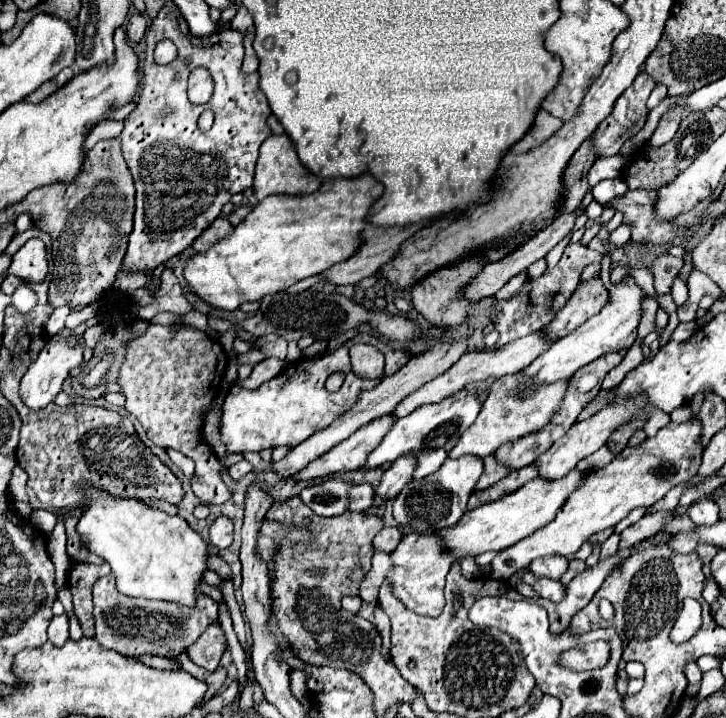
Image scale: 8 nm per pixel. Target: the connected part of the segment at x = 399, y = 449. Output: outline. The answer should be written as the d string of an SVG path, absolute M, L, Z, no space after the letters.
M465 389L461 393L457 393L457 395L453 395L453 397L447 397L441 403L421 405L411 415L395 421L395 425L389 429L389 433L381 439L379 447L375 447L367 455L361 469L385 467L385 463L389 465L389 463L393 463L395 459L399 459L403 455L413 455L417 459L417 467L413 471L413 477L415 479L427 477L429 473L433 473L433 471L437 471L441 467L441 463L449 455L449 449L453 449L453 445L457 443L461 433L477 419L479 409L481 409L479 397L475 397L473 393L469 393Z

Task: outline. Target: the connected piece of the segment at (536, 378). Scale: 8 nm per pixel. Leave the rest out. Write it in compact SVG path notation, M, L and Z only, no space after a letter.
M625 277L621 283L611 285L611 301L601 309L599 315L591 317L585 321L579 329L575 329L571 335L563 337L561 341L555 341L547 351L543 351L531 365L527 365L521 375L531 383L531 385L551 385L561 379L573 377L581 367L589 365L597 357L611 353L611 351L621 351L629 349L635 341L635 329L641 319L641 301L647 297L631 277Z

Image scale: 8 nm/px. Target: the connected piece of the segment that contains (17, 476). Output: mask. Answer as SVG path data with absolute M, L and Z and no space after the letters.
M15 467L11 483L9 483L9 493L19 499L19 501L29 502L29 497L25 493L25 485L27 485L28 477L25 477L25 471L21 471L21 467Z

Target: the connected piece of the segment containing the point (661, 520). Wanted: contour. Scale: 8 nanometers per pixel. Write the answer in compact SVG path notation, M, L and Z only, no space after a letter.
M655 511L647 513L643 519L639 519L635 525L627 527L621 533L621 543L619 549L637 545L639 541L645 541L647 537L655 537L657 533L675 533L677 529L683 529L691 533L696 525L685 517L683 511Z

